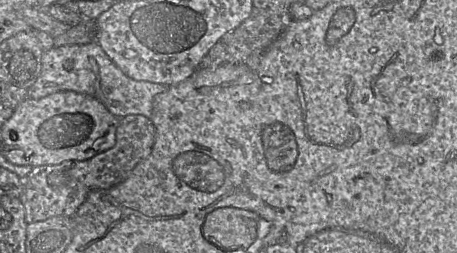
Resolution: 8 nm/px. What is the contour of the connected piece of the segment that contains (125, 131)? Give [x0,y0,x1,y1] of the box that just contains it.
[20,115,155,224]

